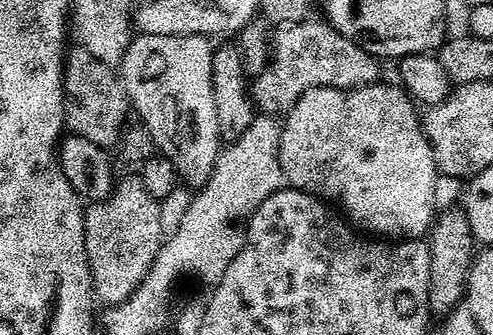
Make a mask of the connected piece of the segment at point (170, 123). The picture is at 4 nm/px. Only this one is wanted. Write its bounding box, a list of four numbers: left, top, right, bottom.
[119,33,223,188]

